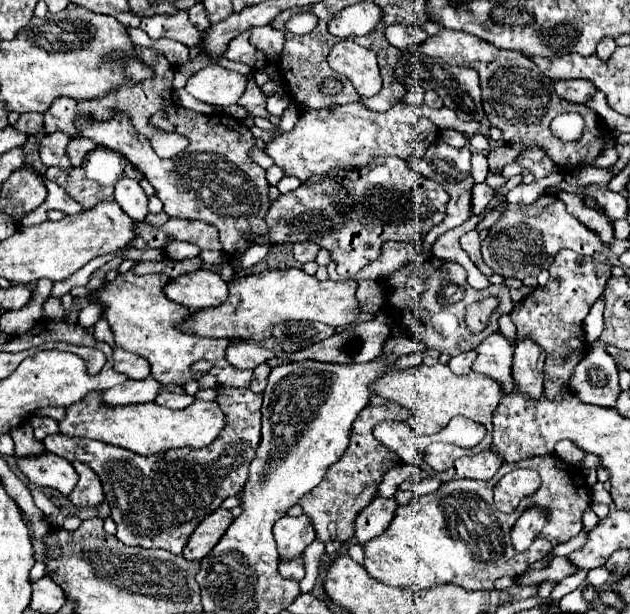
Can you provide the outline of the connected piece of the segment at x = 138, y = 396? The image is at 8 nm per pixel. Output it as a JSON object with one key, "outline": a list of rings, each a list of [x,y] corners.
{"outline":[[[149,376],[145,380],[127,380],[115,388],[103,390],[101,400],[105,406],[127,406],[127,404],[143,404],[153,402],[161,384]]]}

